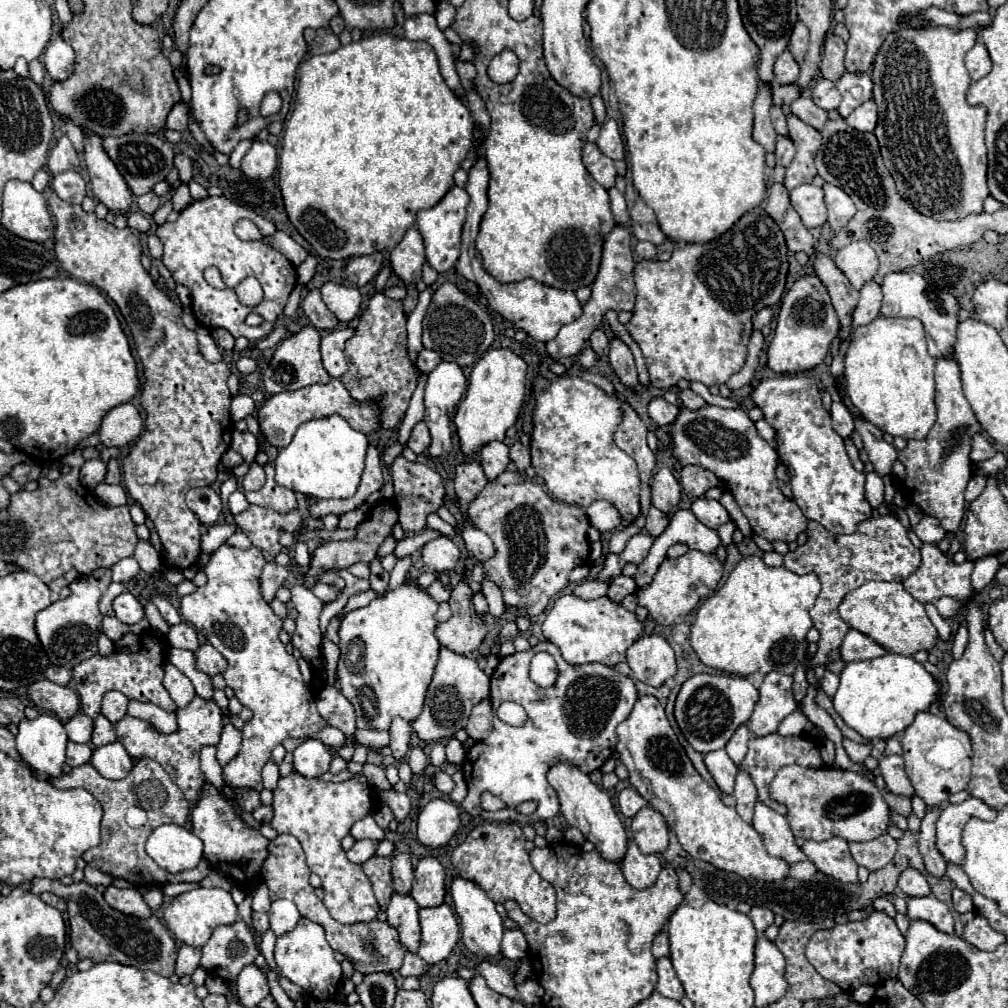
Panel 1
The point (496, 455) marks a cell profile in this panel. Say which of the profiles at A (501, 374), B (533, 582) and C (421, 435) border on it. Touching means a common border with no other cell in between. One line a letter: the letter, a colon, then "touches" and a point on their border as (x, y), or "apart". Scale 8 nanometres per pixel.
A: touches (490, 441)
B: touches (498, 475)
C: apart

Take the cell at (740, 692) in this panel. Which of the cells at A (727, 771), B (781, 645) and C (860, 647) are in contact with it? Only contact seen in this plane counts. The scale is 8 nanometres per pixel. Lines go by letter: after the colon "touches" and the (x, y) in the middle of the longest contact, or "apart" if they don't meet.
A: touches (713, 751)
B: touches (732, 674)
C: apart

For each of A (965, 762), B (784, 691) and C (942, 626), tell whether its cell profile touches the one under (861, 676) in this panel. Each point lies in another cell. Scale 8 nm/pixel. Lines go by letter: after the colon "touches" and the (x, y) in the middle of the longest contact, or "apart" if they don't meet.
A: touches (913, 720)
B: apart
C: apart

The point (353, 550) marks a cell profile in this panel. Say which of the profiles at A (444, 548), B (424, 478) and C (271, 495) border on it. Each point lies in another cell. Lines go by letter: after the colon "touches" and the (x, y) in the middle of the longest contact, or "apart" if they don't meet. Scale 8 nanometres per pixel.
A: apart
B: touches (397, 509)
C: apart

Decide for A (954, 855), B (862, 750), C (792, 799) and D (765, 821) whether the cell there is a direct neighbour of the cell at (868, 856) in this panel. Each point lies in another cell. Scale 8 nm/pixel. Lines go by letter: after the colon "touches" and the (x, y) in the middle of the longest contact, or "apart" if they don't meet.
A: apart
B: apart
C: touches (868, 839)
D: apart

